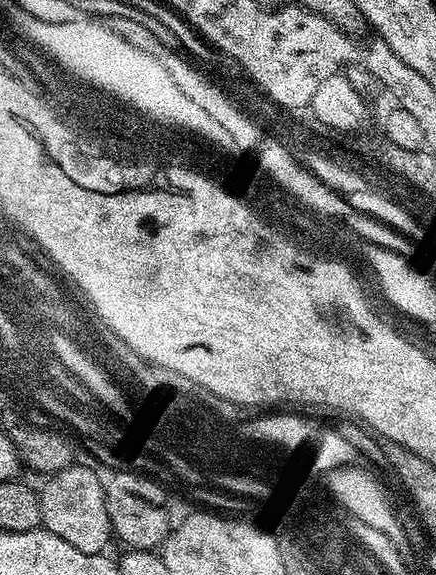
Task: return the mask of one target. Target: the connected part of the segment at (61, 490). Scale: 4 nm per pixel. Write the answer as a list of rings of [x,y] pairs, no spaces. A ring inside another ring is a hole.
[[[71,463],[47,481],[50,482],[40,489],[44,528],[52,535],[60,535],[64,543],[72,543],[72,547],[77,547],[80,551],[103,552],[107,548],[105,545],[112,541],[103,478],[98,478],[97,471],[86,465]]]

